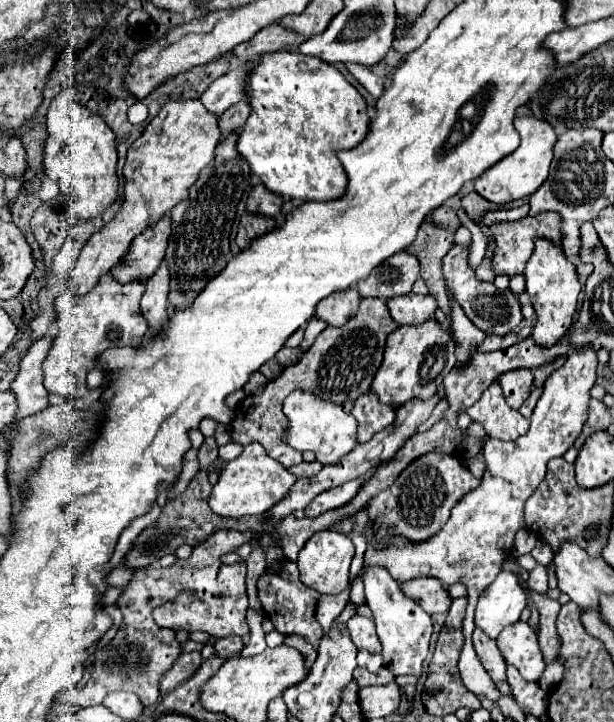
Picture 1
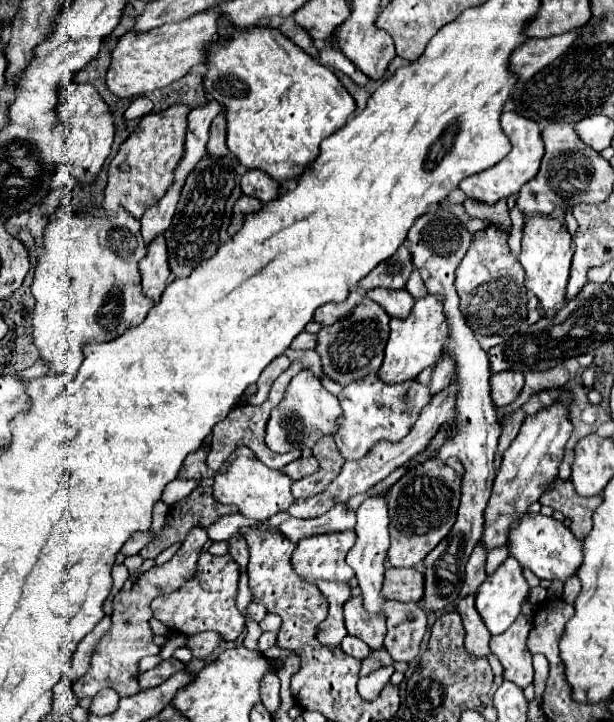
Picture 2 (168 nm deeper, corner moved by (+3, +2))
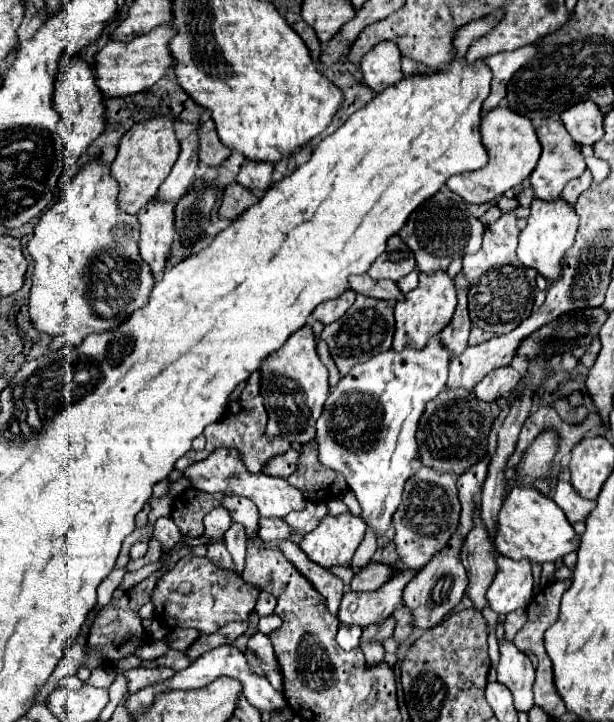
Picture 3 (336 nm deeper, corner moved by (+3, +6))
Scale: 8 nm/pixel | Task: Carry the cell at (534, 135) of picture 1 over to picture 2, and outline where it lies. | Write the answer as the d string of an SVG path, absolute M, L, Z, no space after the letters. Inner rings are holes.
M505 112L501 116L501 128L507 134L507 138L511 140L511 152L499 164L495 164L495 168L473 174L459 184L459 188L467 194L467 198L483 202L483 204L495 204L497 200L519 192L519 188L535 176L535 172L539 170L541 158L543 158L543 140L541 140L539 124L519 116L515 112Z

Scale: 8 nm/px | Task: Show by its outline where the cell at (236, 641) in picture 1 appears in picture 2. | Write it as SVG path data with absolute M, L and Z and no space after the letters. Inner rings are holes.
M199 632L187 638L187 648L191 650L191 654L195 658L205 658L207 654L211 654L217 646L219 646L219 636L215 632Z

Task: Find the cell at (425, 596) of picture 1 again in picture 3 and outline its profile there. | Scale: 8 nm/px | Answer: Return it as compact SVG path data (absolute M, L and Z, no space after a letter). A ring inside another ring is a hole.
M371 562L359 574L353 576L351 590L357 590L357 592L373 592L373 590L379 590L383 584L387 584L387 580L391 580L391 576L395 572L399 572L397 564L391 566L391 564Z

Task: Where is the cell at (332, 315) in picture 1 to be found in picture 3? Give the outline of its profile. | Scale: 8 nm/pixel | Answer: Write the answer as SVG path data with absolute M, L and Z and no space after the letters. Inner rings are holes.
M347 290L343 292L339 298L335 300L327 300L327 304L319 304L319 308L315 308L315 320L323 322L323 324L331 324L335 320L339 320L343 316L343 312L347 312L347 308L355 302L355 292Z

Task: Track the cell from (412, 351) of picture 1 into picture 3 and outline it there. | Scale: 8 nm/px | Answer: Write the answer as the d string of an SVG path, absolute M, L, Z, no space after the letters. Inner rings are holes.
M419 272L419 286L409 294L405 294L403 302L395 304L393 350L403 350L409 346L409 342L413 342L415 348L425 348L427 340L431 336L441 334L441 330L449 324L455 304L457 304L455 286L453 280L447 276L447 272L435 272L435 274Z

